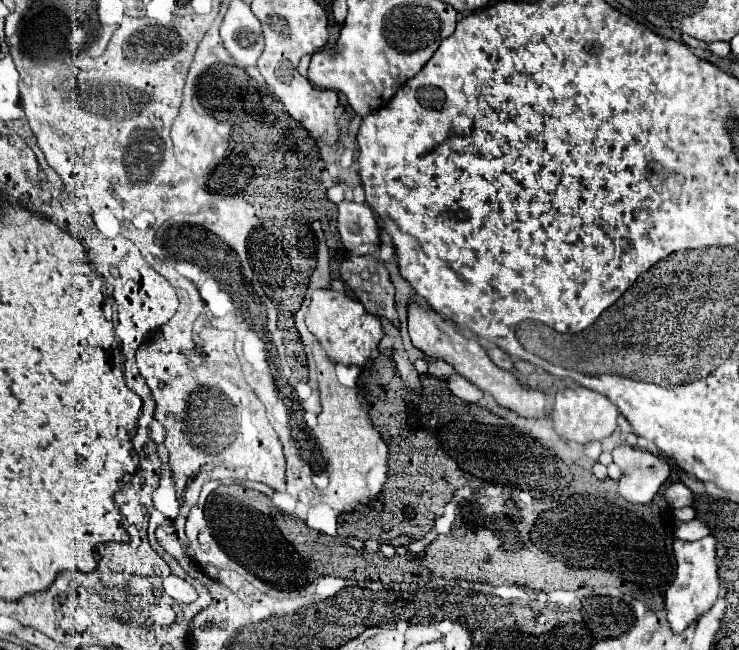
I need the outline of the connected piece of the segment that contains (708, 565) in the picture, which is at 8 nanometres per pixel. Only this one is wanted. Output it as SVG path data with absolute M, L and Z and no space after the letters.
M707 536L697 542L683 542L674 538L673 552L677 558L677 576L665 592L665 610L667 622L673 634L681 634L689 624L697 622L717 600L719 594L719 576L715 564L715 538Z

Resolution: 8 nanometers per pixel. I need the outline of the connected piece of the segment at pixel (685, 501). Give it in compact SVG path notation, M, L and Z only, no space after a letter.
M675 482L671 486L667 486L665 490L665 500L671 508L683 508L683 506L691 506L693 504L693 492L683 484L683 482Z

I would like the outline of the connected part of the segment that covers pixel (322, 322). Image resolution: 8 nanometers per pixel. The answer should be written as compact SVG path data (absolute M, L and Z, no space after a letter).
M335 290L313 292L311 306L305 314L305 324L313 332L313 336L321 342L329 358L333 362L347 364L347 366L363 366L383 338L383 328L379 318L369 314L363 308L363 304L359 304L359 300L353 300L347 294L335 292Z

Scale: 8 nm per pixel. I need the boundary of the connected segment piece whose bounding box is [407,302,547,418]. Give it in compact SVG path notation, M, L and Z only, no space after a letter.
M409 302L407 304L407 320L409 320L409 336L411 336L413 346L419 348L425 356L451 364L455 368L455 372L459 372L463 378L473 382L483 392L489 392L497 400L497 404L511 408L519 416L539 418L539 416L547 414L547 396L543 392L527 390L525 386L521 386L517 382L517 378L511 372L495 368L495 364L489 360L489 356L485 354L483 346L477 340L465 338L453 322L443 320L443 316L437 314L433 308L421 306L417 302Z

